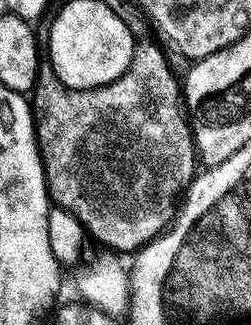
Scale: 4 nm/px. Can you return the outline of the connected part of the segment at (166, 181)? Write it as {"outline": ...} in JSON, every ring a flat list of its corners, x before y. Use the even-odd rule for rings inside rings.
{"outline":[[139,40,134,46,134,58,132,63,124,71,120,79,112,83,102,85,99,89,69,89,62,85,60,79,54,73,54,68,49,59,42,59,38,62,38,83,32,90,32,108,34,111,34,123,36,136,38,138,38,149,42,152,42,166,46,172,46,191,50,194,51,202,57,208,70,213,84,228,85,232,95,237,107,250,118,255,137,254,139,249,147,245,155,237,162,236,170,228,183,200,184,194,190,187,190,182,196,176,199,168,198,150,194,148,194,131,191,118,186,112,184,104,184,89,180,84,180,77,174,74,166,53,161,49,161,44,153,45,150,41]]}

